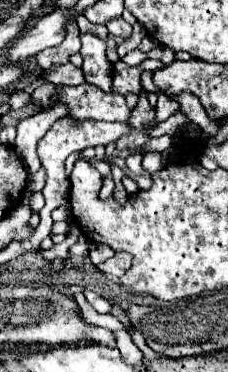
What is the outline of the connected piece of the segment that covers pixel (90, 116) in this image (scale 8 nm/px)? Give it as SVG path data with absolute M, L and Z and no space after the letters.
M80 84L80 86L66 86L60 90L60 100L64 100L70 106L70 116L76 120L106 120L106 122L126 122L130 116L130 108L122 94L106 94L104 90L98 90L98 86Z

